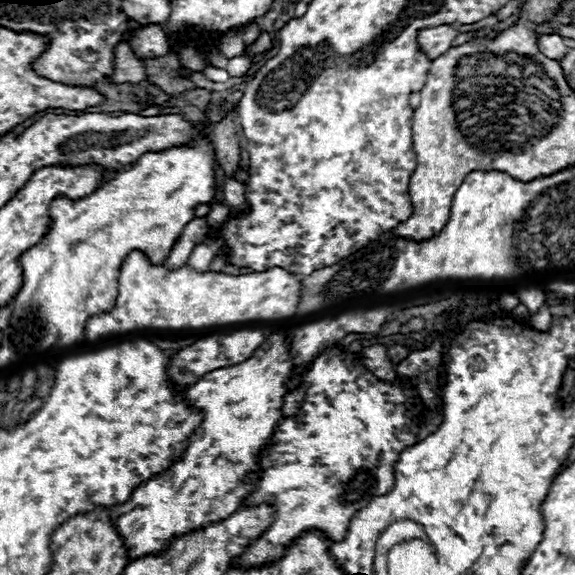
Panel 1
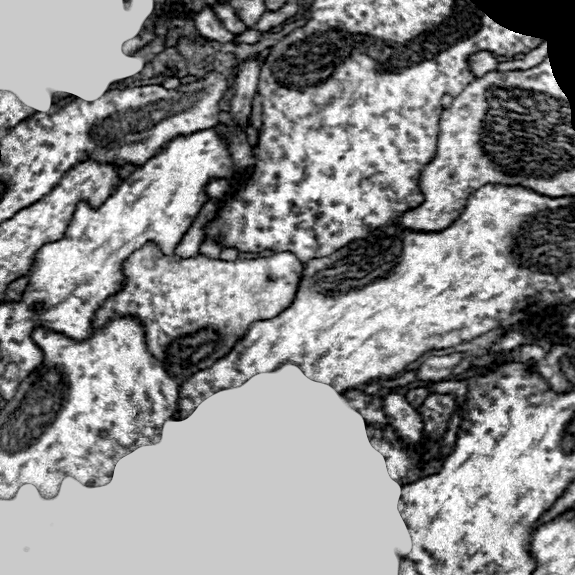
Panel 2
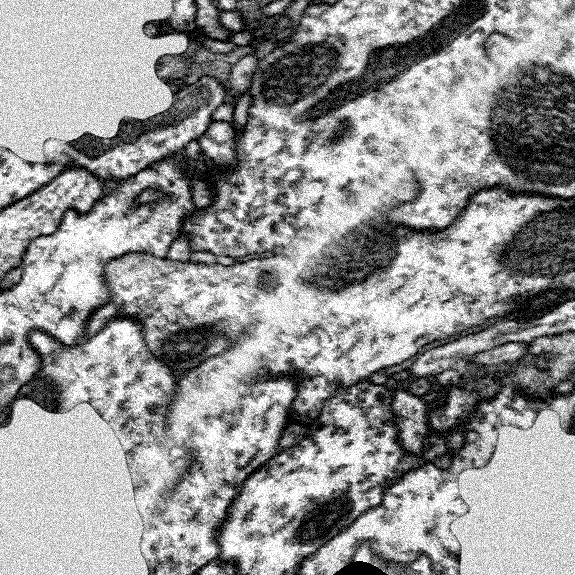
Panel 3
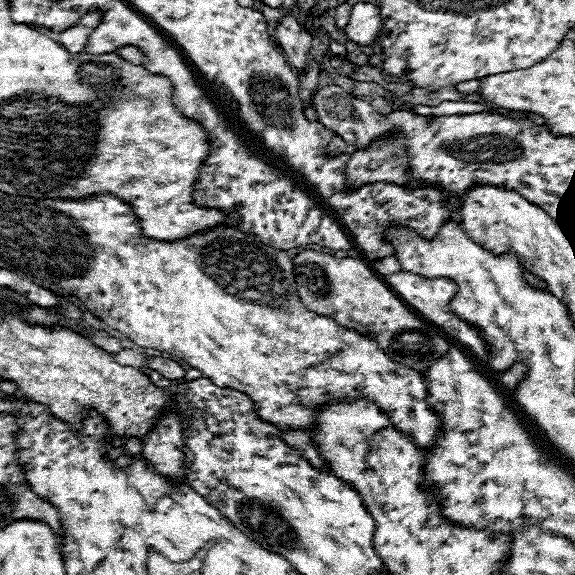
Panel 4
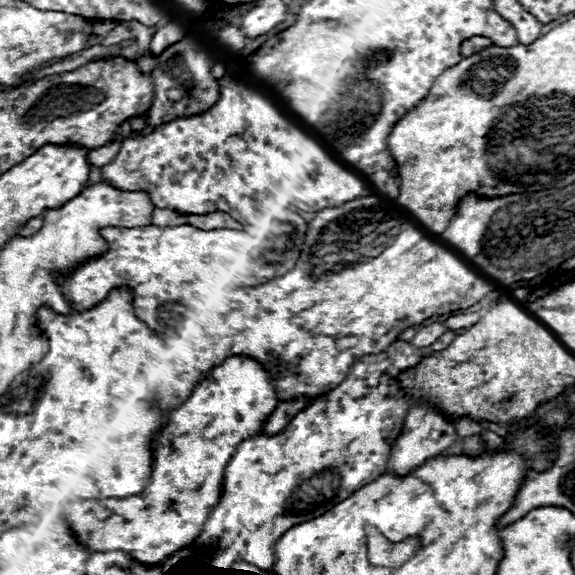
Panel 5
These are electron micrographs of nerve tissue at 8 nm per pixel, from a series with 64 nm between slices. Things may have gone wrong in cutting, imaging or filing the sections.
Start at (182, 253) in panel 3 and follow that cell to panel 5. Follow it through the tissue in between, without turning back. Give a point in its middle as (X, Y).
(162, 218)

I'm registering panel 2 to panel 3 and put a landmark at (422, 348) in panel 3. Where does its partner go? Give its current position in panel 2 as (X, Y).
(423, 353)

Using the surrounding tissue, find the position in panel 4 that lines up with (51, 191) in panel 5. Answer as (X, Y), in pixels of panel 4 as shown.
(503, 242)

